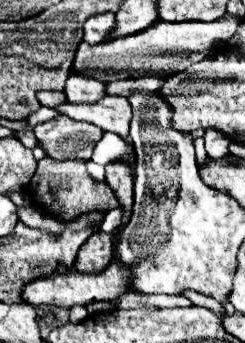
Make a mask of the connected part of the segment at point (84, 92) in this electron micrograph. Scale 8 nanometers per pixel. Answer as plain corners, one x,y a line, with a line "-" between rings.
73,72
65,82
65,96
67,102
97,102
105,96
105,84
91,78

